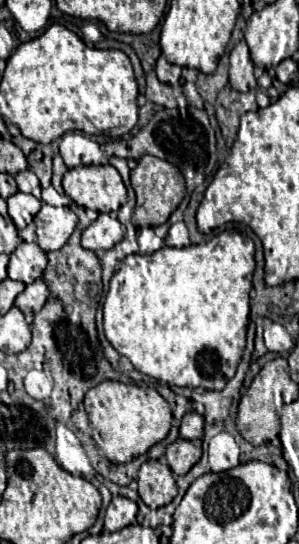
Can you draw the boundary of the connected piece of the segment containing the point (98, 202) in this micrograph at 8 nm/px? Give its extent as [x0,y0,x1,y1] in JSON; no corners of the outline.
[62,164,128,212]

